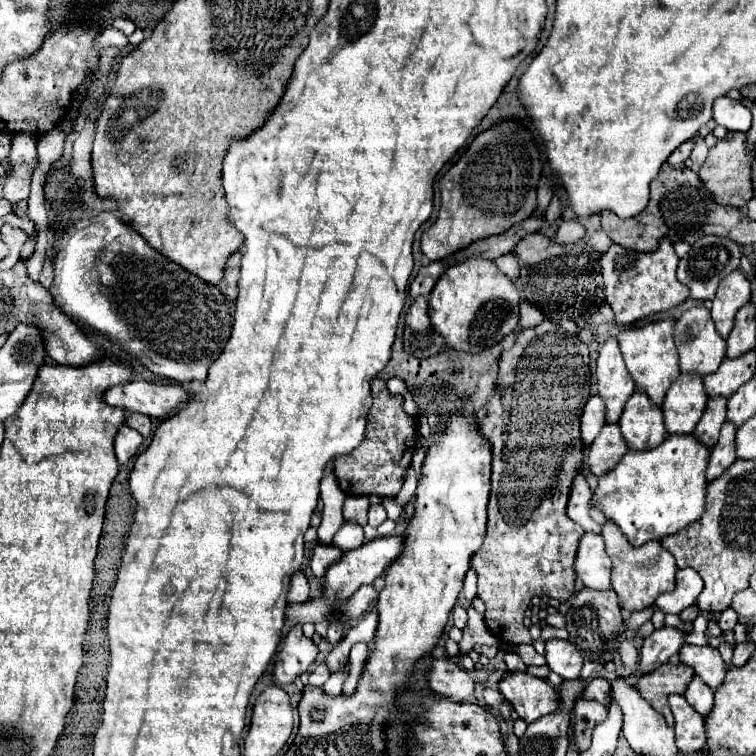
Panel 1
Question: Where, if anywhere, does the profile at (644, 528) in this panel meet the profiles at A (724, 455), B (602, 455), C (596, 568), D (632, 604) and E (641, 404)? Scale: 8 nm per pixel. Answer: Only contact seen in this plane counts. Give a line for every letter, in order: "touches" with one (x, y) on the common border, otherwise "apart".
A: touches (707, 466)
B: touches (614, 466)
C: apart
D: touches (627, 537)
E: touches (650, 448)

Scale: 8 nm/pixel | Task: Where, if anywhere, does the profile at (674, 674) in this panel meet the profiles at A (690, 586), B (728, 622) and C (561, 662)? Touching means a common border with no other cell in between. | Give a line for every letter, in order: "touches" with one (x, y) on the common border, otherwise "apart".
A: apart
B: apart
C: apart

